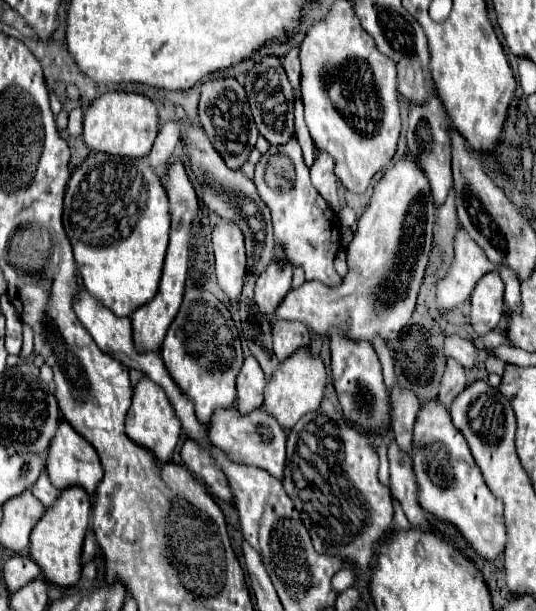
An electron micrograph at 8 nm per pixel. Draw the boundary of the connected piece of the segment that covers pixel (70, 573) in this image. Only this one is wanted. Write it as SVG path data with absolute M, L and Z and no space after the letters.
M71 487L61 491L55 505L47 509L45 515L39 519L39 523L33 527L29 555L41 569L41 577L47 583L53 583L57 587L71 587L79 581L83 567L81 551L89 525L89 513L91 513L91 501L87 493L79 487Z

